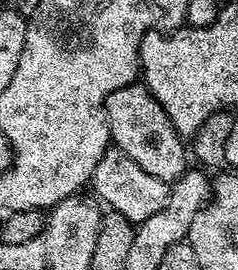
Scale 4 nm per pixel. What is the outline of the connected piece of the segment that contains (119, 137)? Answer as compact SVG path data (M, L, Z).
M136 82L129 86L121 86L121 90L113 90L113 94L109 94L109 98L105 98L103 109L109 122L112 145L120 148L125 154L129 154L129 158L133 158L133 162L137 162L137 166L141 166L141 170L153 174L153 178L161 178L168 182L180 180L184 172L188 171L187 156L189 160L189 152L188 149L187 152L183 149L184 137L180 136L178 130L173 126L173 122L169 122L169 114L165 114L161 102L157 102L157 98L153 98L153 94L147 89L146 84Z

